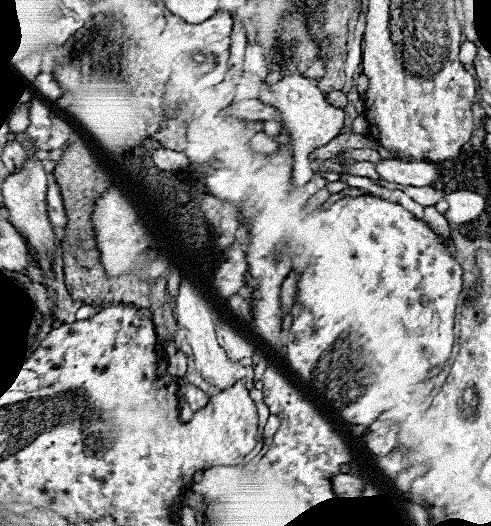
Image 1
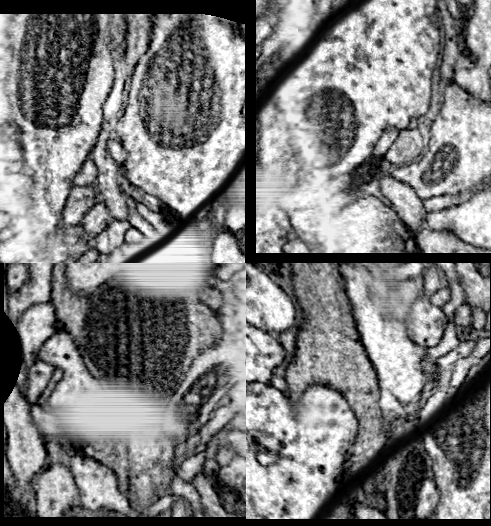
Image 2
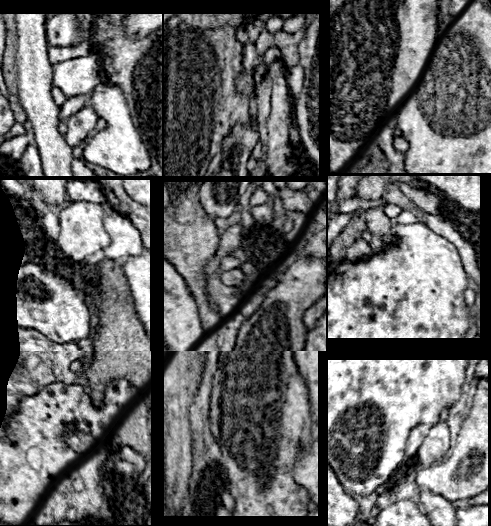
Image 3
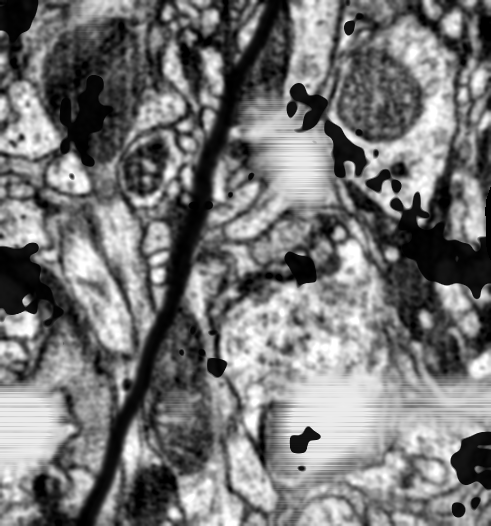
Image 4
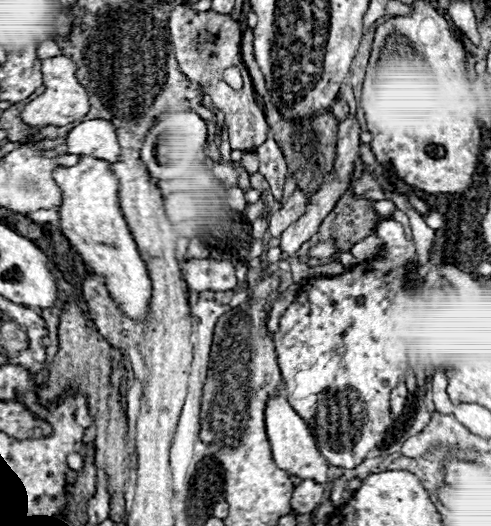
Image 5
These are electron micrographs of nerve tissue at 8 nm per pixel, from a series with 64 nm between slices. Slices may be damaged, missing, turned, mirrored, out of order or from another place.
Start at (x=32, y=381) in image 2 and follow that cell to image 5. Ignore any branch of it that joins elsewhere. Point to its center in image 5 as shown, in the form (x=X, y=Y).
(x=20, y=79)

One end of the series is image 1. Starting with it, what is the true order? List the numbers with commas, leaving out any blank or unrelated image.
1, 2, 3, 4, 5

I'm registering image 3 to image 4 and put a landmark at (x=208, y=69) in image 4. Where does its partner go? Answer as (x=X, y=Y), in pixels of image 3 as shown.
(x=271, y=84)

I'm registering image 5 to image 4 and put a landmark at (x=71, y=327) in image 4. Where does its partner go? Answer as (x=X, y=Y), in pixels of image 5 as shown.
(x=80, y=291)

